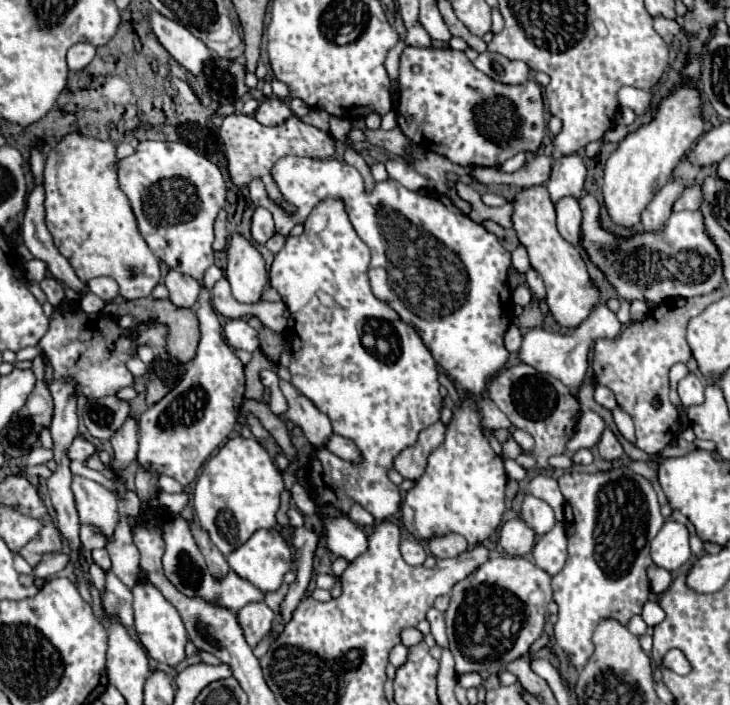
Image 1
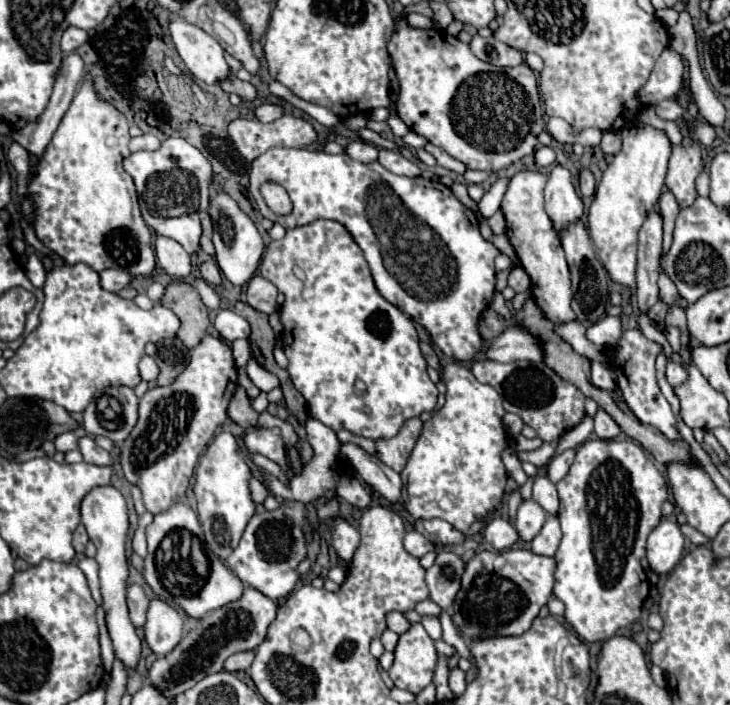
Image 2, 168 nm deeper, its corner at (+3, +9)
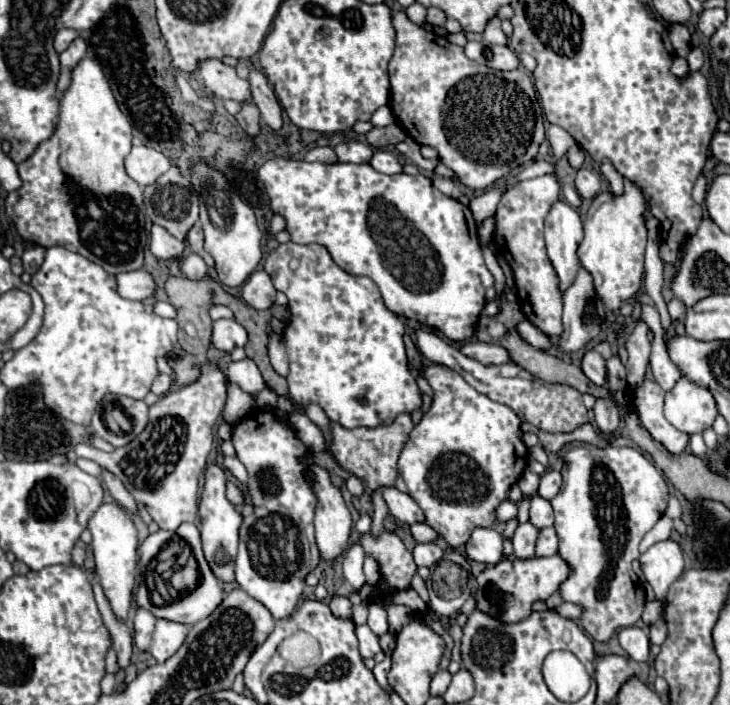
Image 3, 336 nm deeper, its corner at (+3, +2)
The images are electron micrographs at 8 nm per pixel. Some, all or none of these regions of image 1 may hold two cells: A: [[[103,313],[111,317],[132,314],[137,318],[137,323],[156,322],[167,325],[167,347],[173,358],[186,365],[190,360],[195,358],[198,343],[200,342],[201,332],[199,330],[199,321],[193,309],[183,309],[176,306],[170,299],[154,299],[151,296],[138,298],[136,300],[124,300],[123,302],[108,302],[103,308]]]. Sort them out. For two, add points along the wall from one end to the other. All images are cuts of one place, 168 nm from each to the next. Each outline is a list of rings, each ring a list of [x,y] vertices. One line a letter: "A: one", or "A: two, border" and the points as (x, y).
A: one

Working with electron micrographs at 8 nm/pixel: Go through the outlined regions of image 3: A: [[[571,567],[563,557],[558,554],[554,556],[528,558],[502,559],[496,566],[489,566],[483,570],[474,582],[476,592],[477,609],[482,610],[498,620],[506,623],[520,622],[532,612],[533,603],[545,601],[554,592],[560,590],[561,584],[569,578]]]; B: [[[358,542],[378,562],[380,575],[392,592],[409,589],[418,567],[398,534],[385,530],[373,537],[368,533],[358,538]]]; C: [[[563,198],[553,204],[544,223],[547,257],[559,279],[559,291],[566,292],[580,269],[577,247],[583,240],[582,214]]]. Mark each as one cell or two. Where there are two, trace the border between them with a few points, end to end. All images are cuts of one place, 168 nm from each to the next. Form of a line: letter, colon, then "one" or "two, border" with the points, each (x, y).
A: one
B: one
C: one

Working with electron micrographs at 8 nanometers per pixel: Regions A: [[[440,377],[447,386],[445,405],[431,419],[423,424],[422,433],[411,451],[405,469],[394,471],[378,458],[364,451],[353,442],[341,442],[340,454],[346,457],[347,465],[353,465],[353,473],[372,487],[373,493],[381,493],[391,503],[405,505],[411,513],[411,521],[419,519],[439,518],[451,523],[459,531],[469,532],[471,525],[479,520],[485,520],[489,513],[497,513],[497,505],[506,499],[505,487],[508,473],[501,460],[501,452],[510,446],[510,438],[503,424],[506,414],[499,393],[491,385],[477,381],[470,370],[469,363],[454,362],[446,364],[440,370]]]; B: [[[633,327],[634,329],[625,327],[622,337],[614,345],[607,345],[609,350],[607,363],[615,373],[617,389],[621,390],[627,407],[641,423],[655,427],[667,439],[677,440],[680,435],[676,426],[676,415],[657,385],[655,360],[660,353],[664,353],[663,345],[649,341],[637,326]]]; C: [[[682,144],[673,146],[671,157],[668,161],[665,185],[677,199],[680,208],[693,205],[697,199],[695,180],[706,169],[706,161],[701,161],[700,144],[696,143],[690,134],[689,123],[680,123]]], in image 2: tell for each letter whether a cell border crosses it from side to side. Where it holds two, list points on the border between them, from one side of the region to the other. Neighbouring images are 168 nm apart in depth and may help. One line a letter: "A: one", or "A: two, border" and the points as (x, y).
A: two, border (400, 472), (401, 488), (400, 504)
B: one
C: one

